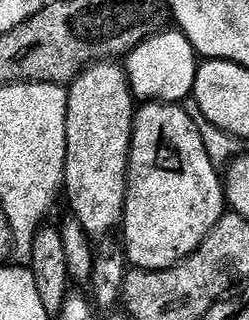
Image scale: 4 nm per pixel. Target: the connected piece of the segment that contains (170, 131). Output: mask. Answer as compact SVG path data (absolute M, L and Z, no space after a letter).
M147 101L136 110L127 166L121 246L132 268L160 271L196 251L225 213L225 183L201 141L195 120L179 103Z

